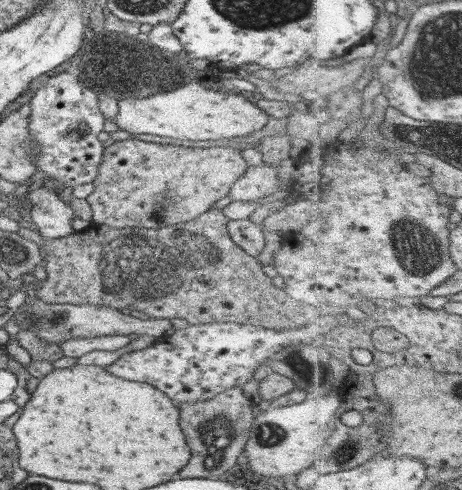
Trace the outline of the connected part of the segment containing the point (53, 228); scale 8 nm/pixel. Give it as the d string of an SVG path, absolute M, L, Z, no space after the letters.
M39 183L27 190L24 198L32 205L30 210L31 223L34 223L37 231L47 240L55 240L73 232L70 226L70 220L73 217L73 211L69 205L65 205L59 196L54 192L54 188L42 188Z

